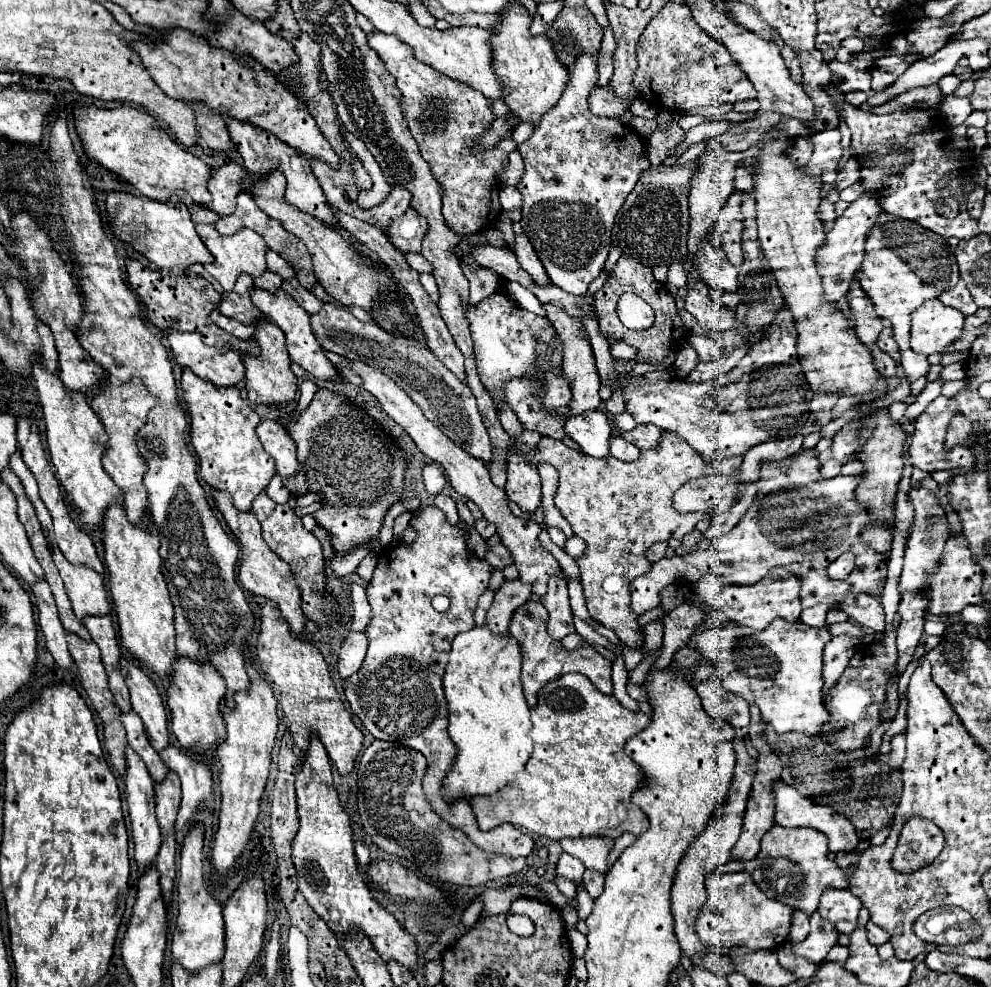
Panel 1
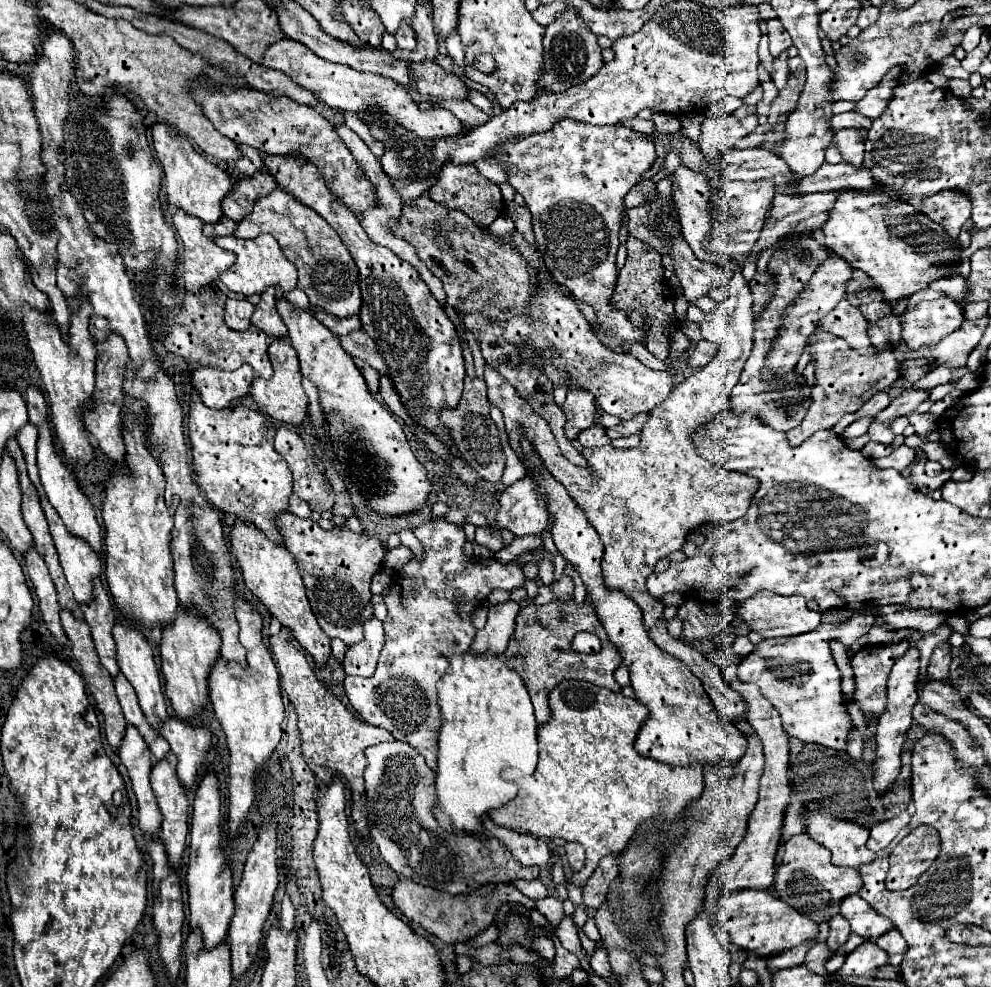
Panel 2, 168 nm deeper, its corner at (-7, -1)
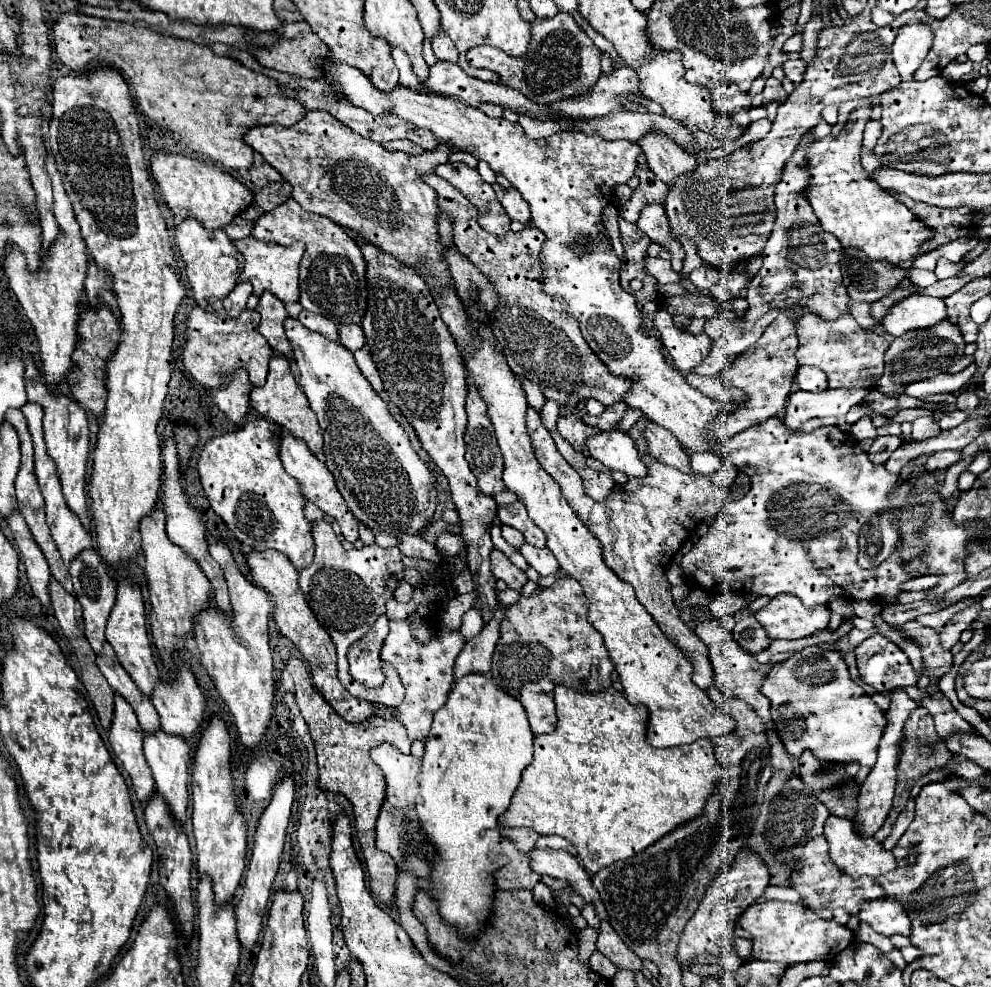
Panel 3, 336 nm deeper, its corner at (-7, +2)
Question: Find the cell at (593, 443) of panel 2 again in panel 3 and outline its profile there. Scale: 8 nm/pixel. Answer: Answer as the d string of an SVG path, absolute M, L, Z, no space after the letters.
M605 431L589 437L585 447L591 457L599 459L609 469L619 469L631 477L643 477L645 465L639 459L633 439L623 431Z

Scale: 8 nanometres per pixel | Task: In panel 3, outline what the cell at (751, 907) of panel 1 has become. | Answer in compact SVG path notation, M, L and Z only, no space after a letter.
M765 901L749 905L749 909L745 909L745 913L741 913L741 917L737 919L737 925L753 937L751 941L755 959L777 961L785 965L801 961L827 961L837 947L839 951L843 951L853 941L853 933L847 927L815 917L801 903Z

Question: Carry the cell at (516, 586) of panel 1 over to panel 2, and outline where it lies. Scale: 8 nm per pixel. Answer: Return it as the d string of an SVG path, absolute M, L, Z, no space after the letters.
M511 600L505 604L491 606L487 614L487 624L483 626L483 630L477 630L471 650L477 654L489 652L493 656L501 656L513 634L517 612L519 612L519 604Z

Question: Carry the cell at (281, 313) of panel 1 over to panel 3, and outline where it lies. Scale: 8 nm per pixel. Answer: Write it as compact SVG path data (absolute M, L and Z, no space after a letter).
M287 317L285 319L285 333L293 347L293 361L299 369L299 385L303 387L309 407L317 413L319 425L325 437L325 465L335 477L337 489L343 495L345 503L349 505L351 513L371 527L373 531L383 531L389 535L415 535L421 533L437 507L437 493L435 493L435 477L429 467L419 459L413 451L407 433L389 413L385 401L373 391L369 381L357 369L353 353L345 349L341 343L327 339L325 335L307 329L299 319Z

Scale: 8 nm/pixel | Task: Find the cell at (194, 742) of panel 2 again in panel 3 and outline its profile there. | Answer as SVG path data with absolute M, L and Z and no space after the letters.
M187 667L177 669L173 683L159 683L153 691L153 705L161 715L161 727L185 741L193 739L205 717L205 697Z

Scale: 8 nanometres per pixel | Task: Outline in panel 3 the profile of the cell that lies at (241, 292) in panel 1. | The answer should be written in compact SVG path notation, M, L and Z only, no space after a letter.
M263 293L257 305L257 313L261 315L259 331L269 341L269 345L277 353L285 353L287 357L291 357L291 345L283 331L283 319L287 317L285 305L277 297L273 297L273 293Z

